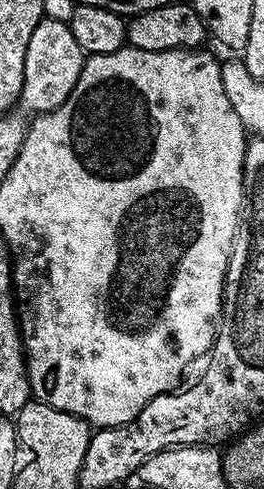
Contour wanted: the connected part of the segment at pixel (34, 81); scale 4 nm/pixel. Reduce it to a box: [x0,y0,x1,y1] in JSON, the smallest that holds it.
[20,18,87,113]

